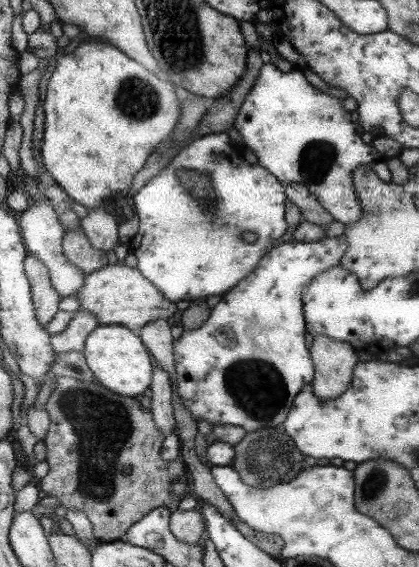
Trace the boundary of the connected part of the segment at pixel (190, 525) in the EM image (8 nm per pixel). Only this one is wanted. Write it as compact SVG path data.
M198 509L181 510L171 513L170 527L172 534L182 542L196 545L202 540L202 534L206 534L206 519L202 518Z

